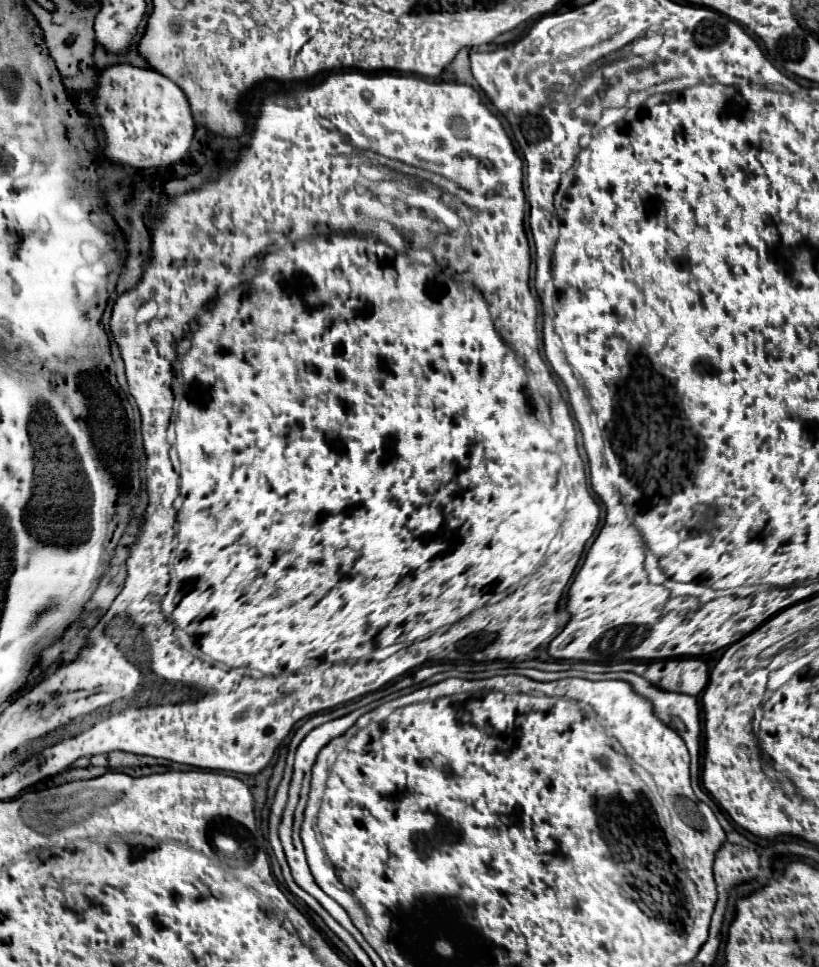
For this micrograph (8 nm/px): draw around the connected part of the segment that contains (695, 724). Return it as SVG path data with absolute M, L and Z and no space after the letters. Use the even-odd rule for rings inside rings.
M598 673L600 679L622 679L622 681L628 681L636 693L640 693L642 697L648 697L654 705L654 713L656 717L680 731L680 737L684 739L686 747L688 747L688 753L690 753L690 779L692 779L692 789L694 791L700 791L702 785L700 785L700 755L698 755L698 749L700 749L700 705L698 705L698 699L696 697L690 697L690 695L682 695L682 693L668 693L668 691L662 691L662 689L656 689L652 683L648 683L644 677L636 675L636 673Z

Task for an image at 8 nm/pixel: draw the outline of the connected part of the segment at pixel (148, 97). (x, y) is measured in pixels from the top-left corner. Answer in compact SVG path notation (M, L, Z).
M118 64L100 75L96 109L105 133L103 154L113 163L136 169L164 167L180 161L194 137L194 121L182 89L152 69Z

